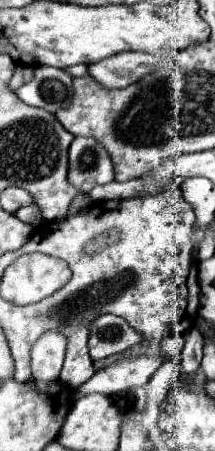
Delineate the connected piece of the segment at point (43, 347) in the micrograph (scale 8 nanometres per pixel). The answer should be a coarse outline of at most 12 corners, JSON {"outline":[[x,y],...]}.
{"outline":[[60,330],[44,332],[30,350],[32,378],[58,380],[66,352]]}

